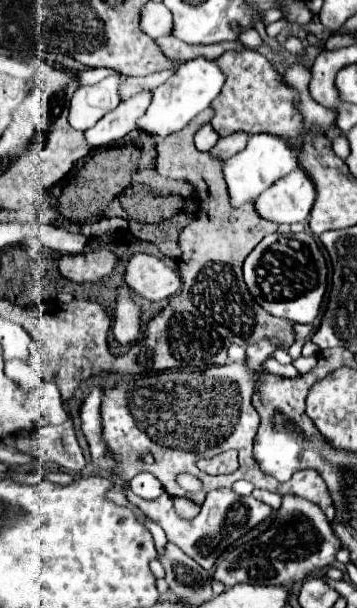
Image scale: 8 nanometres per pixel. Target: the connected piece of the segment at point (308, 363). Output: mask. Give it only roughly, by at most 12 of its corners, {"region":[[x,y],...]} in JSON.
{"region":[[300,357],[292,365],[300,375],[312,371],[318,357]]}

